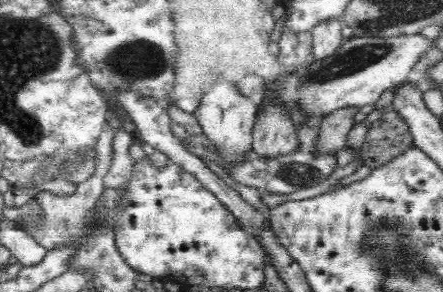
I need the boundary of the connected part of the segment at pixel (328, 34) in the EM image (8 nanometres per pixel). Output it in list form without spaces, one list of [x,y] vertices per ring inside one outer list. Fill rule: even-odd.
[[[331,17],[326,21],[317,23],[312,28],[312,57],[316,60],[323,60],[343,44],[344,38],[341,35],[343,22],[341,18]]]

